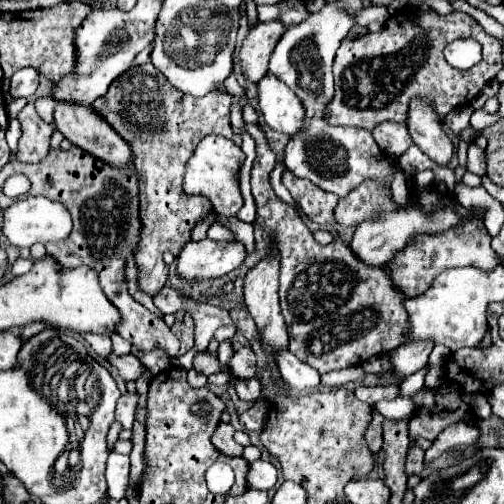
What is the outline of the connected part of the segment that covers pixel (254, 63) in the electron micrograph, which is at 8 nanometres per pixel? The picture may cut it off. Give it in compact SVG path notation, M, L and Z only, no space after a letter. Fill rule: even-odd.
M277 21L259 23L247 33L239 49L239 61L247 81L257 83L261 77L265 77L269 53L273 53L279 39L281 39L281 25L277 25Z

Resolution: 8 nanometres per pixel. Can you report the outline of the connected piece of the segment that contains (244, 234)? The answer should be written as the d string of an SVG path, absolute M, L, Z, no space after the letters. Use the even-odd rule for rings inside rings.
M219 217L219 219L217 219L217 223L225 223L225 225L235 233L235 237L245 245L245 249L247 249L249 253L253 253L253 251L255 251L253 227L251 227L249 223L239 221L237 217Z

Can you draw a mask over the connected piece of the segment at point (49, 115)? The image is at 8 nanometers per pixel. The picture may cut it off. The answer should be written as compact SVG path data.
M41 97L41 99L37 99L37 101L35 101L35 107L37 107L37 113L41 115L41 119L53 125L53 111L55 111L55 101L53 101L51 97Z

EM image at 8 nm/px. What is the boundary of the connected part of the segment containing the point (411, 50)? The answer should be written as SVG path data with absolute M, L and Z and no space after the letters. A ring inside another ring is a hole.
M405 9L393 15L381 33L367 33L365 37L359 39L341 41L341 47L337 49L337 57L335 57L335 99L329 103L329 115L331 115L329 123L361 127L367 131L371 131L373 125L379 125L381 121L403 123L409 113L409 101L413 97L431 99L433 107L443 119L451 109L459 105L469 105L479 95L483 85L495 79L495 75L501 69L503 69L503 61L501 61L499 41L487 35L485 29L471 15L459 11L453 11L451 15L419 15L411 9ZM455 39L475 39L483 47L483 59L471 67L471 73L451 67L443 57L445 45L449 45Z

